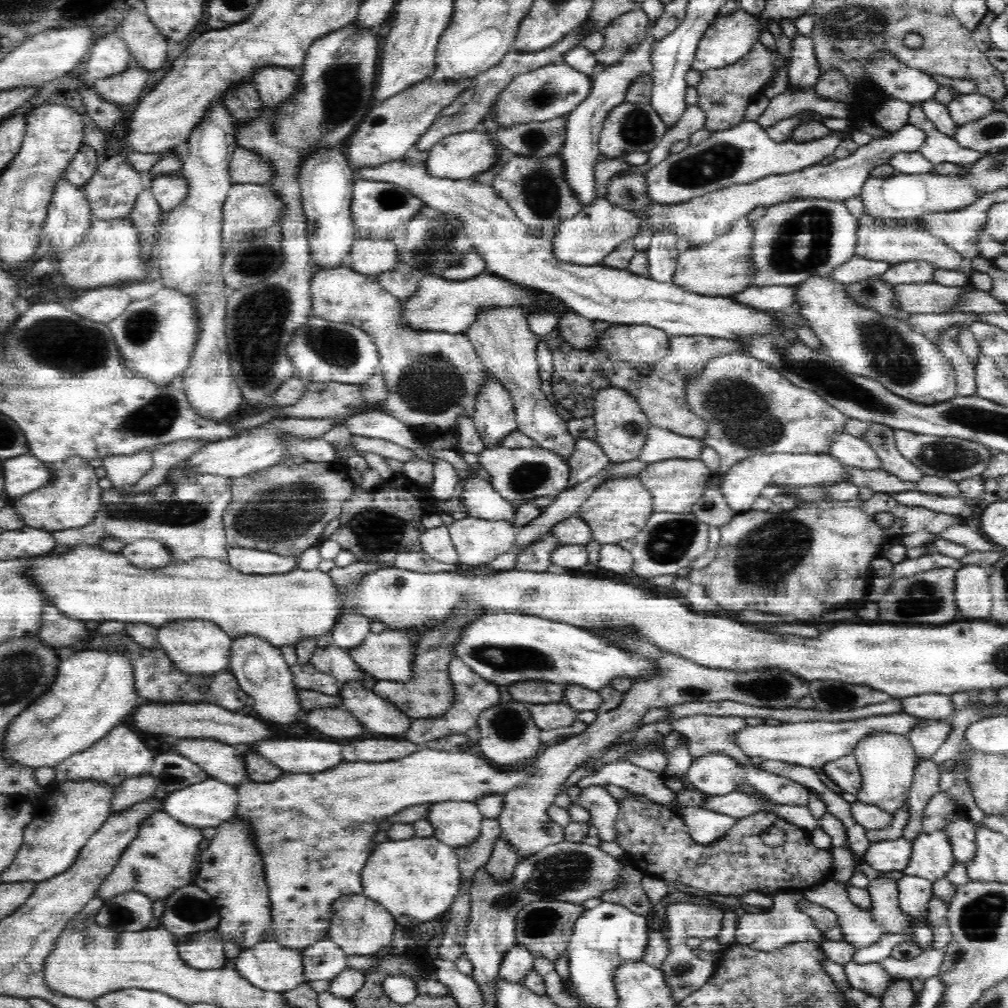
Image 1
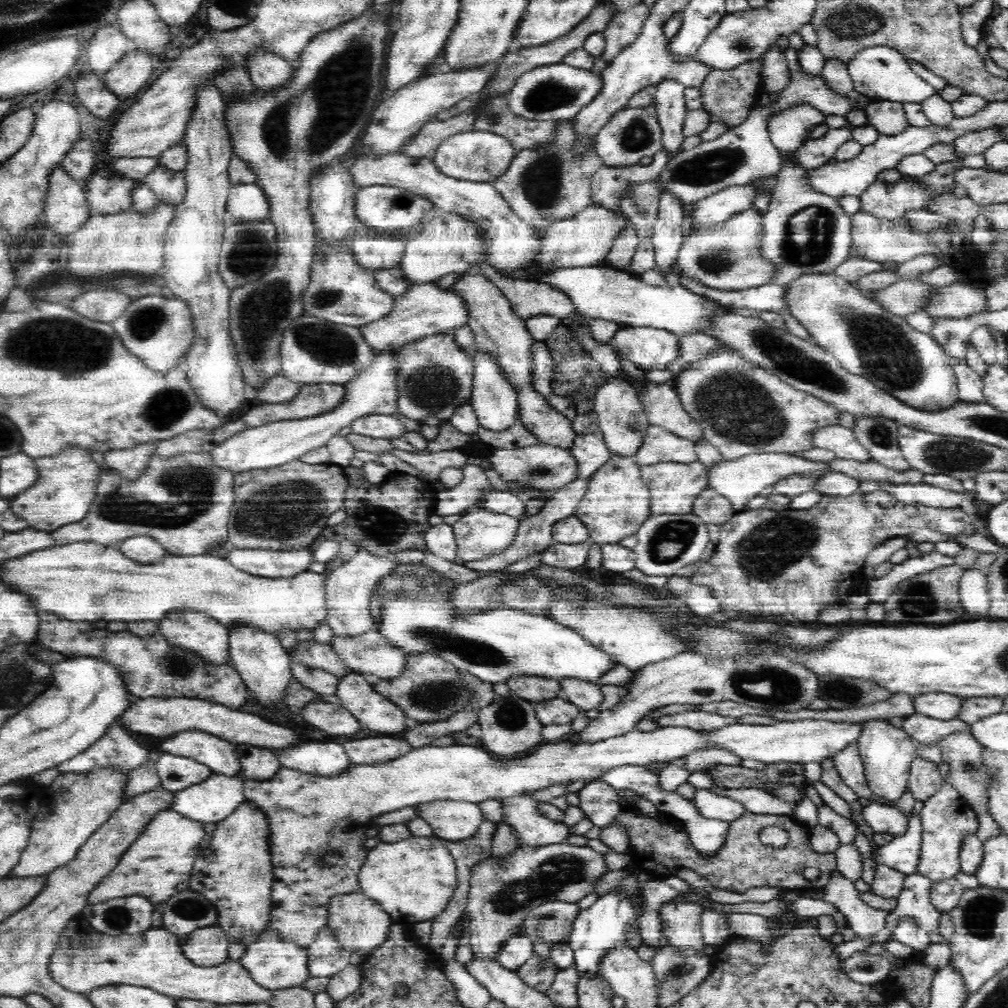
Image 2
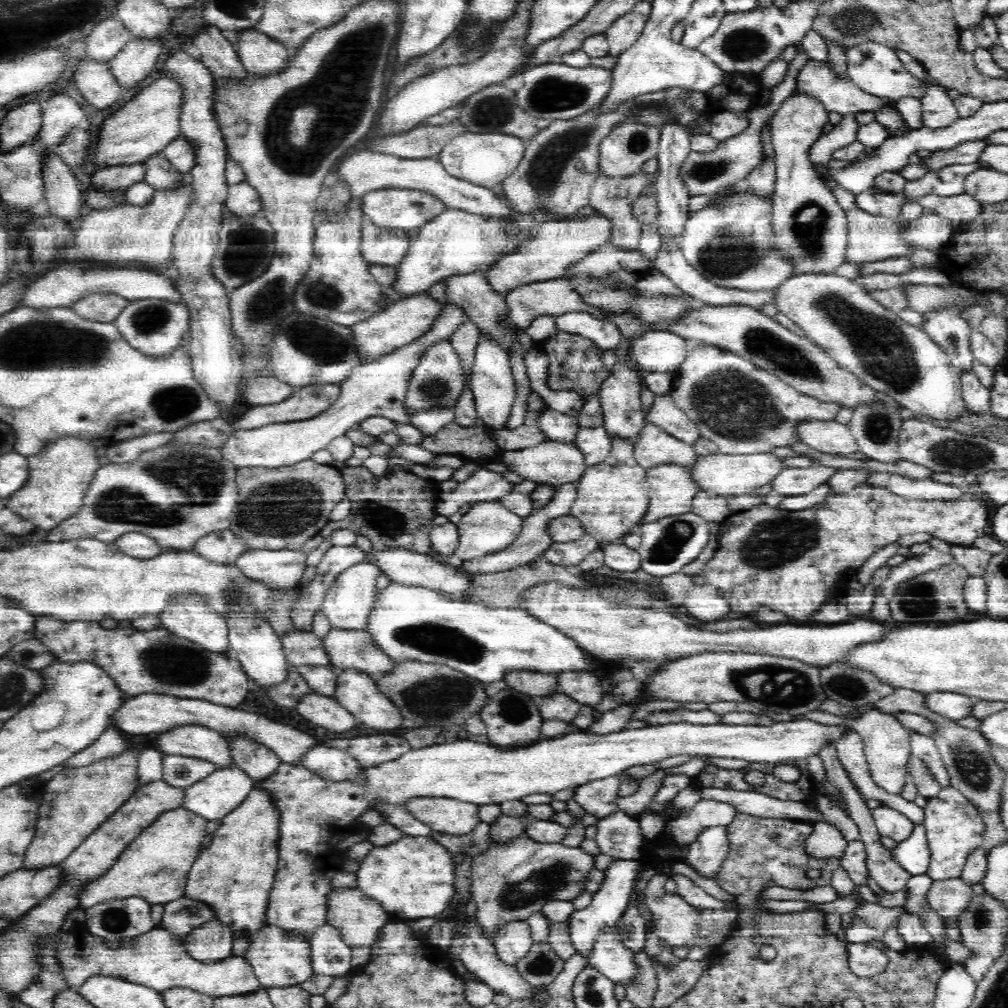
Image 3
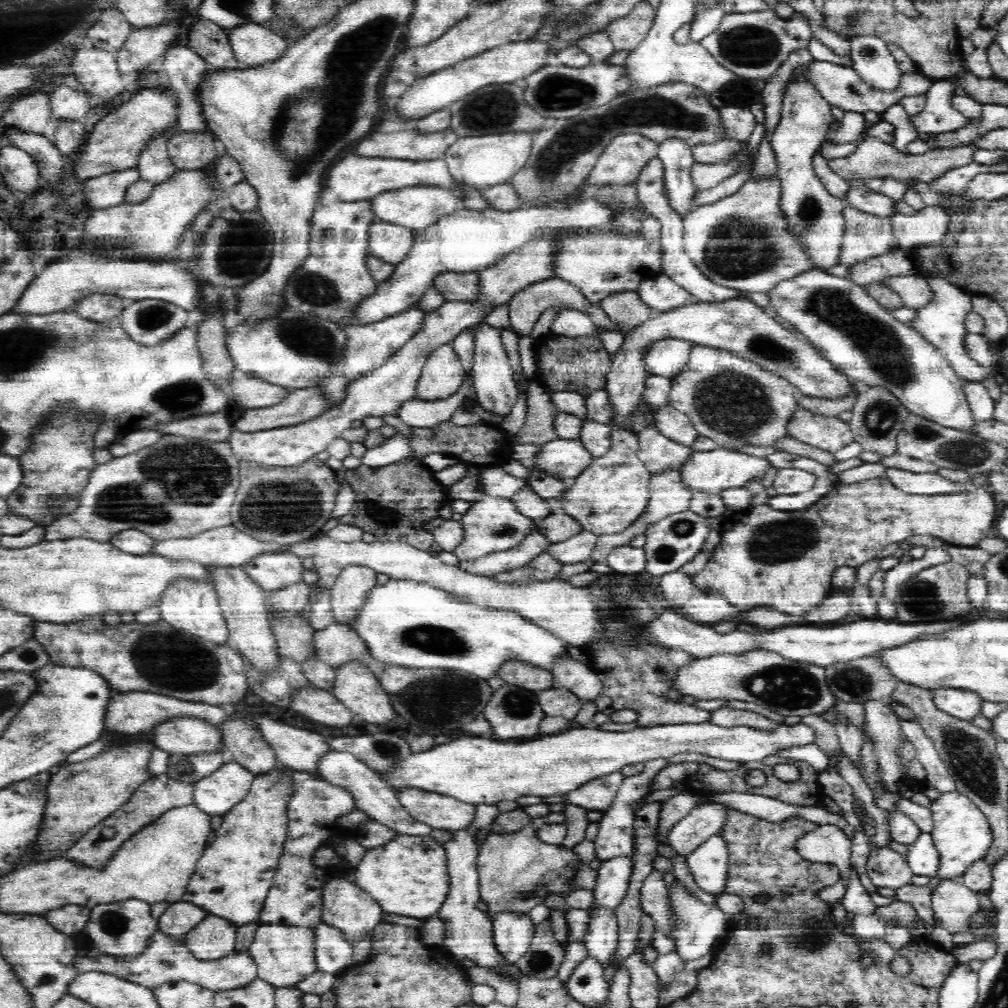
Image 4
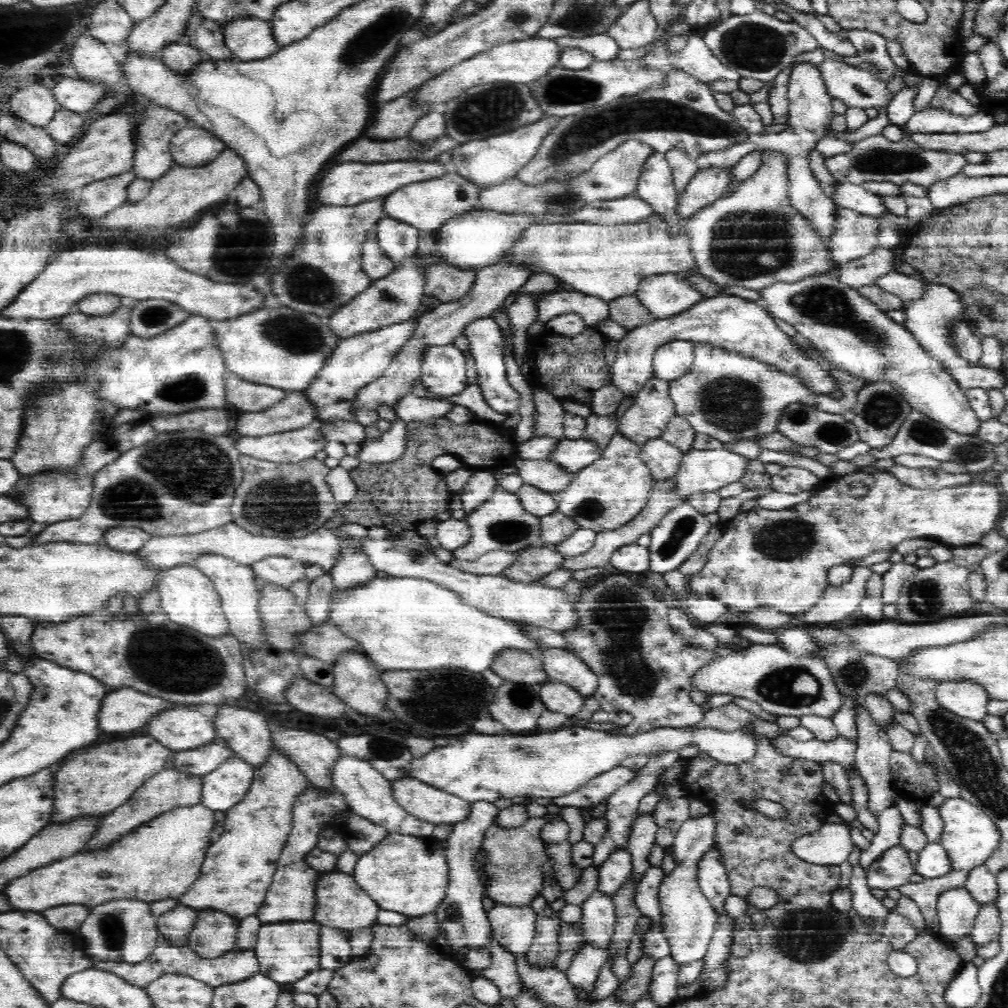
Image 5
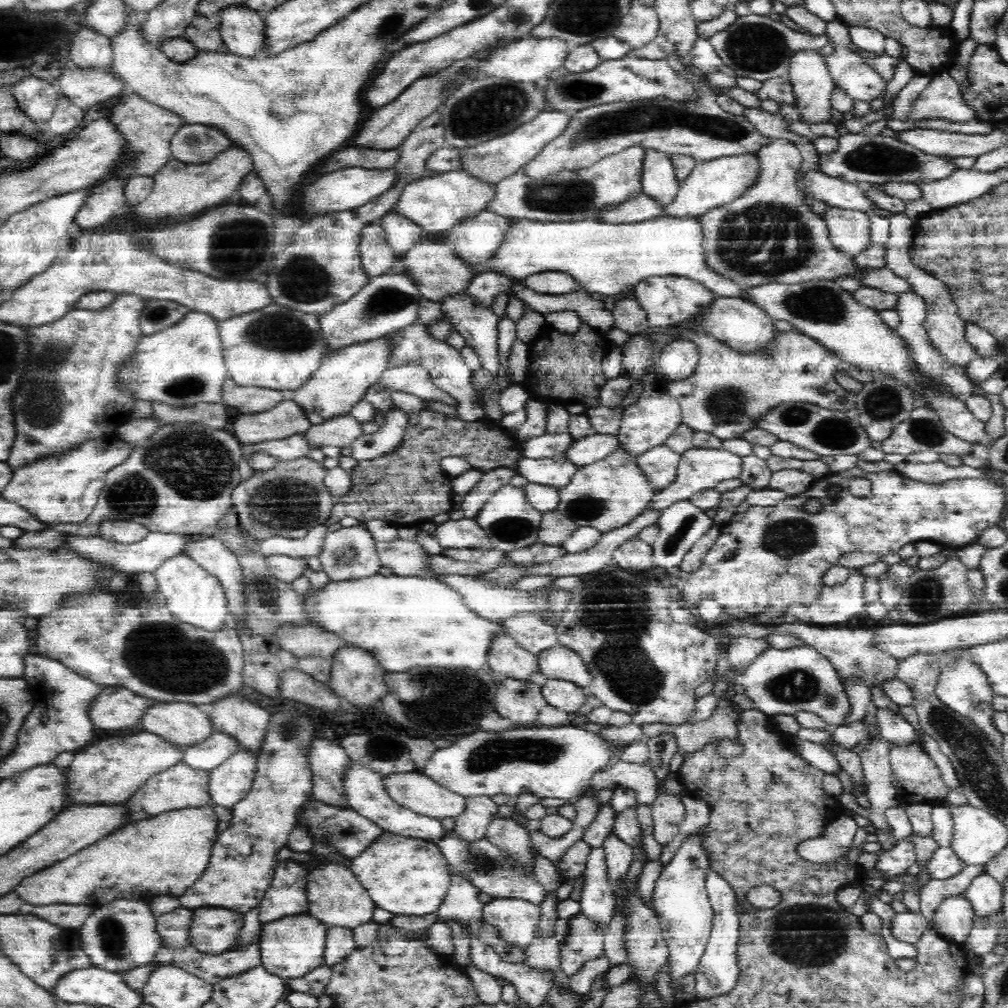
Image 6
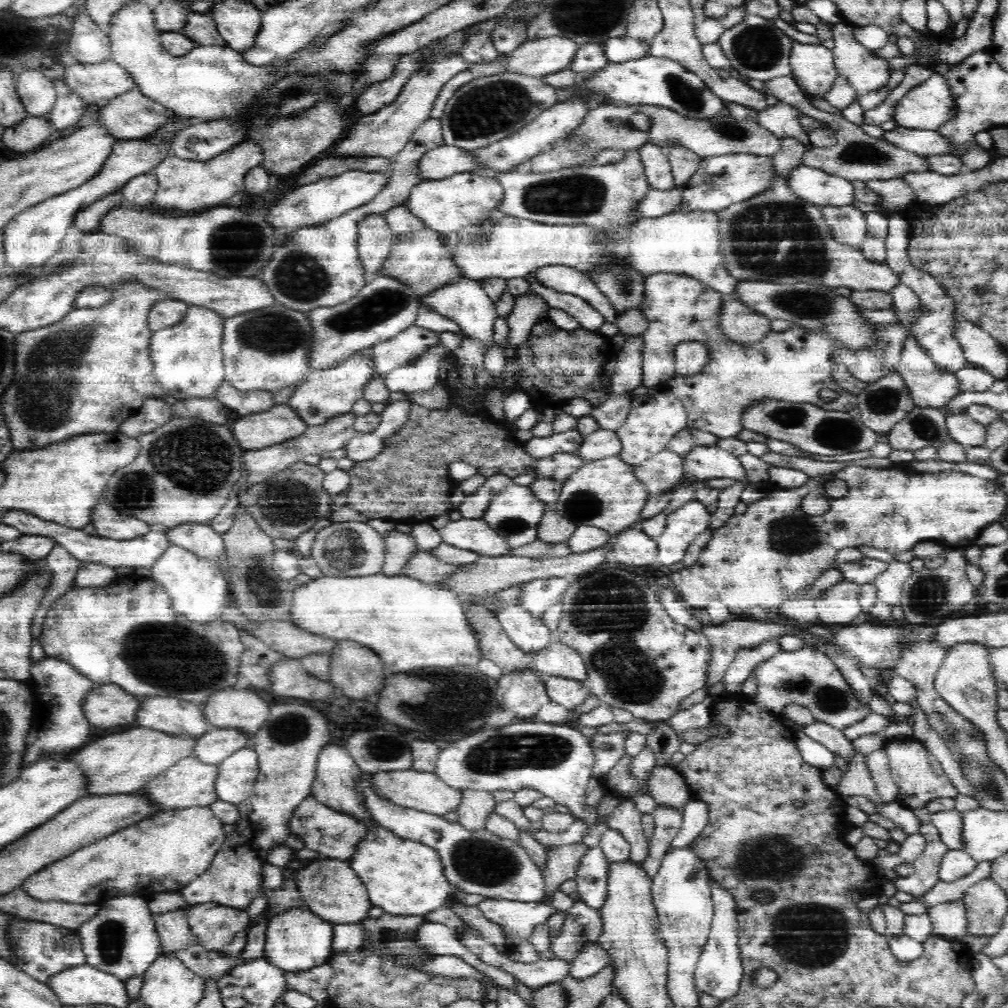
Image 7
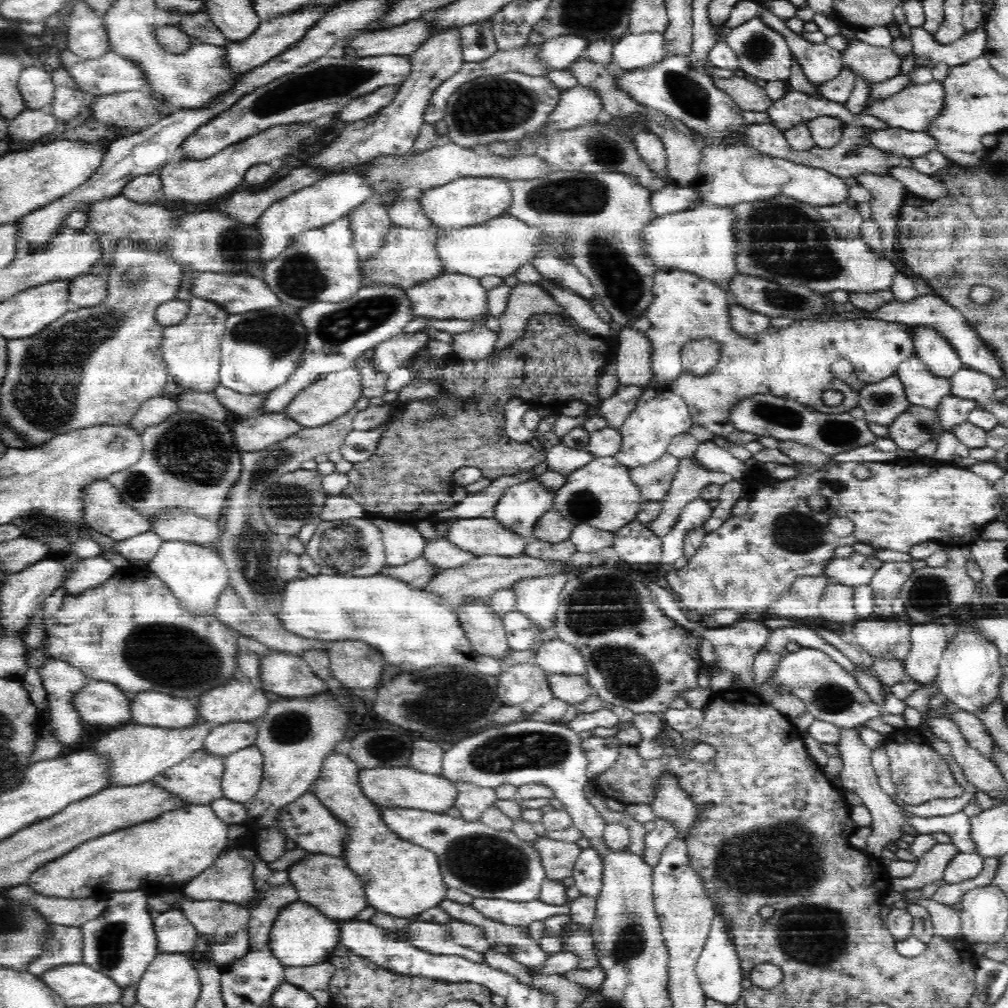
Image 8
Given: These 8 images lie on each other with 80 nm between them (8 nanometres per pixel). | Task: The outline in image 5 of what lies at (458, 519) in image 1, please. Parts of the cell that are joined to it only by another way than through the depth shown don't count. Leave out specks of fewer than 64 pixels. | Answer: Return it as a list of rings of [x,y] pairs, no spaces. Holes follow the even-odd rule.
[[[508,489],[495,490],[480,506],[466,514],[466,521],[472,527],[472,540],[468,544],[452,551],[456,559],[476,560],[483,554],[494,551],[516,552],[534,543],[540,543],[540,519],[521,504],[517,493]]]

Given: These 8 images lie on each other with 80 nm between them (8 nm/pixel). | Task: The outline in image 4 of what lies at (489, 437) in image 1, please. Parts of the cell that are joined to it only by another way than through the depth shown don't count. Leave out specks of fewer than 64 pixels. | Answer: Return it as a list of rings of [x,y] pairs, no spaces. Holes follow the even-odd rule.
[[[480,322],[477,327],[474,348],[474,367],[470,382],[473,384],[472,395],[475,402],[486,412],[506,416],[511,410],[516,400],[518,400],[519,389],[514,381],[513,370],[509,364],[507,353],[502,341],[502,329]]]

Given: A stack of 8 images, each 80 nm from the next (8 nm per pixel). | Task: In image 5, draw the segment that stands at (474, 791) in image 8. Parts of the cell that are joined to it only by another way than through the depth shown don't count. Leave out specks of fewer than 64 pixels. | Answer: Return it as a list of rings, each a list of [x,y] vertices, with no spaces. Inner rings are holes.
[[[472,801],[471,812],[467,820],[459,821],[454,825],[454,830],[445,842],[446,859],[449,862],[449,885],[446,896],[435,910],[436,918],[441,933],[444,933],[448,941],[448,951],[452,955],[460,950],[486,949],[493,938],[491,925],[486,916],[486,910],[482,907],[482,898],[485,896],[485,887],[479,882],[478,869],[474,868],[474,856],[483,847],[482,842],[490,826],[496,824],[496,818],[500,810],[489,801]]]

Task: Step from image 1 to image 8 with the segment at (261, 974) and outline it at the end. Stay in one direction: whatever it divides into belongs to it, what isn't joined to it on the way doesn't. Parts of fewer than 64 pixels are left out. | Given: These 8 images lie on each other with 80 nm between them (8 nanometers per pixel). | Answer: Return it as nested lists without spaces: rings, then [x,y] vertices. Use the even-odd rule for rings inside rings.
[[[300,900],[293,901],[286,905],[275,918],[274,925],[269,933],[269,947],[274,956],[281,961],[284,966],[312,966],[326,962],[331,956],[334,947],[341,944],[341,922],[336,921],[333,917],[328,917],[320,909],[312,904]]]

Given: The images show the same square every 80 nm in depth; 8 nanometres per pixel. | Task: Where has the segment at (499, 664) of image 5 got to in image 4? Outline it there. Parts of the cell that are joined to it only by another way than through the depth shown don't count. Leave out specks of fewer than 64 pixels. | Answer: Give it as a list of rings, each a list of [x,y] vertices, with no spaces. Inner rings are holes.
[[[508,660],[500,666],[498,676],[508,684],[518,685],[532,692],[554,687],[550,670],[528,664],[524,660]]]

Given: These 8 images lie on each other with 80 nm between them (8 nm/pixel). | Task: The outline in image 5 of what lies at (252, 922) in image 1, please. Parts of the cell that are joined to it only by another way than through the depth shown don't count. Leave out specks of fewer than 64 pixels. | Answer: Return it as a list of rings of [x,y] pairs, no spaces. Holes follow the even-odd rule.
[[[276,750],[272,754],[268,753],[263,764],[255,769],[254,780],[246,796],[239,804],[225,812],[226,819],[219,824],[214,841],[209,846],[201,875],[182,896],[177,898],[179,904],[198,910],[221,909],[222,912],[230,913],[240,920],[257,914],[266,898],[265,894],[270,888],[278,860],[292,830],[294,807],[301,795],[309,790],[309,784],[308,777],[290,756],[284,756]]]

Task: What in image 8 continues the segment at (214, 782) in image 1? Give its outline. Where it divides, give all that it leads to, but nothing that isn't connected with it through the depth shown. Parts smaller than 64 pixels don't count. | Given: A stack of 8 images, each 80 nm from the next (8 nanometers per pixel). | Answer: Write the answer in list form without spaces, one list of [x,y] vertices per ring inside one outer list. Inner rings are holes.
[[[255,744],[226,755],[221,780],[223,797],[243,804],[250,801],[260,790],[262,761],[263,755]]]

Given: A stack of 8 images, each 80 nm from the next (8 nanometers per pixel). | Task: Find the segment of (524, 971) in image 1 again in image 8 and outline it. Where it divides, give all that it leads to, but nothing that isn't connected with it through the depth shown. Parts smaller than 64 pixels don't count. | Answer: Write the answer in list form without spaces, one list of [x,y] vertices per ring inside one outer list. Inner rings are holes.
[[[539,898],[532,901],[511,901],[506,899],[476,899],[472,906],[486,918],[501,924],[527,929],[534,921],[543,921],[550,916],[573,915],[574,902],[564,906],[546,904]]]

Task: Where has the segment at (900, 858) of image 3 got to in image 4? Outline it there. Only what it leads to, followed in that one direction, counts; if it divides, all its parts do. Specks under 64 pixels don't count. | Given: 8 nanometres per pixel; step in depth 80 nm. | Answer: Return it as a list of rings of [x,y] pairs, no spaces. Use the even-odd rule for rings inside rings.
[[[921,831],[918,840],[907,848],[904,858],[912,873],[917,876],[935,877],[940,868],[940,855],[934,847],[930,834]]]

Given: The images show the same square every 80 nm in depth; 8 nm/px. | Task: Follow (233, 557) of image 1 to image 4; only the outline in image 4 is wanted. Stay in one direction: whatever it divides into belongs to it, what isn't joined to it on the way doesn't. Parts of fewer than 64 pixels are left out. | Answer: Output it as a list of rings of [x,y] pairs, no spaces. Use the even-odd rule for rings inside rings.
[[[290,551],[267,552],[241,565],[249,577],[266,591],[302,582],[303,558]]]

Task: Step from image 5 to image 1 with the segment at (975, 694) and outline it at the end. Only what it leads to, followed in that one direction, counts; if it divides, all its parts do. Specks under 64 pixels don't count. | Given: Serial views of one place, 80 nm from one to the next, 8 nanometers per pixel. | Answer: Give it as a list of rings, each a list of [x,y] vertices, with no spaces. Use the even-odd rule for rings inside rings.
[[[926,693],[904,697],[901,700],[902,713],[921,719],[943,720],[946,715],[954,712],[954,707],[948,694]]]

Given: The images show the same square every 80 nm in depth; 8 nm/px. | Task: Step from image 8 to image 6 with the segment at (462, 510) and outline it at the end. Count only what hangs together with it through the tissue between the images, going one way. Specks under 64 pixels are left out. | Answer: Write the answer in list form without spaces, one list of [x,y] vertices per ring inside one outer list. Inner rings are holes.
[[[498,468],[482,472],[480,480],[463,495],[460,508],[466,518],[474,519],[477,512],[488,502],[488,499],[501,487],[509,484],[509,480],[516,476],[517,471],[508,468]]]

